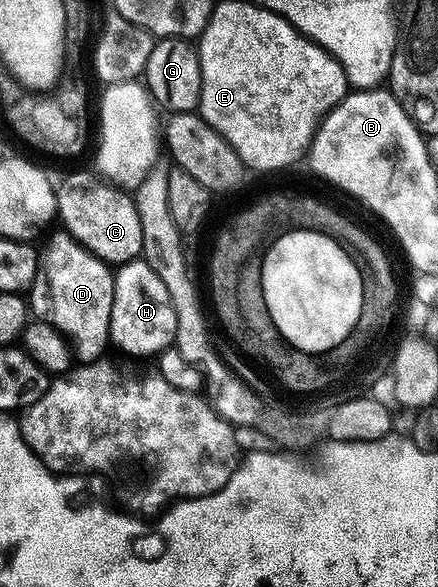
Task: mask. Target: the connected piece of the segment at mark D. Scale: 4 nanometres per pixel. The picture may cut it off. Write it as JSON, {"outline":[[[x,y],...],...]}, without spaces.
{"outline":[[[63,229],[48,241],[47,247],[47,255],[45,251],[41,259],[42,274],[47,274],[46,322],[63,336],[80,364],[93,363],[109,347],[109,321],[115,288],[112,268],[92,251],[86,251]]]}

